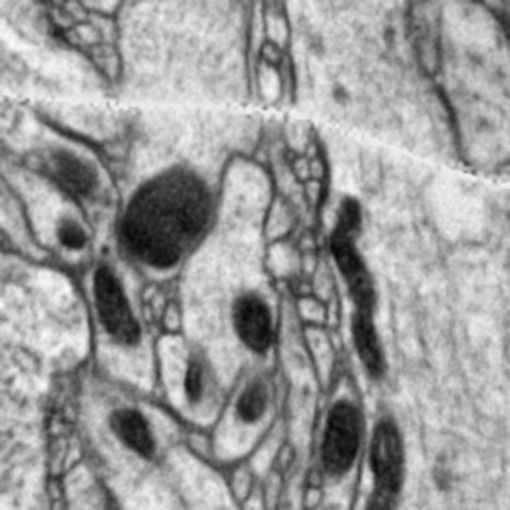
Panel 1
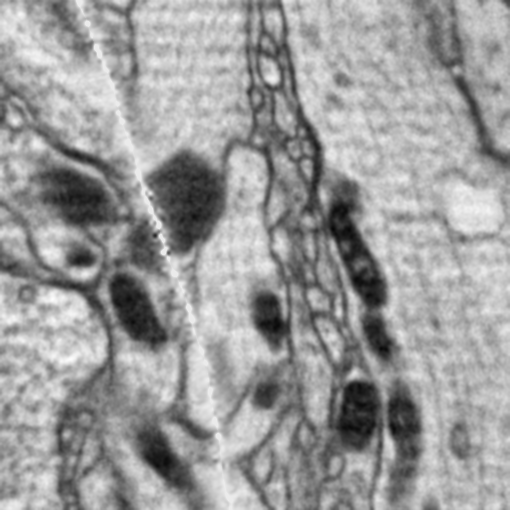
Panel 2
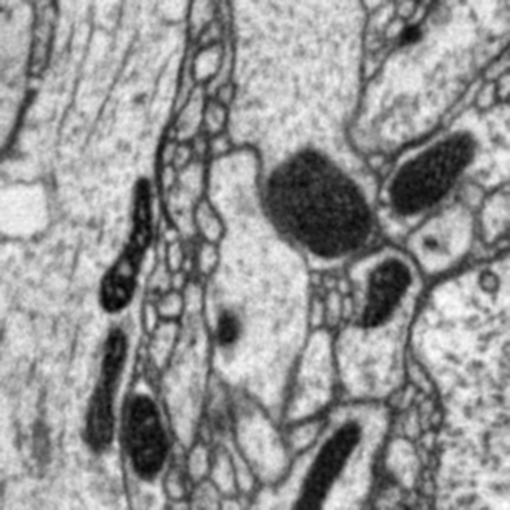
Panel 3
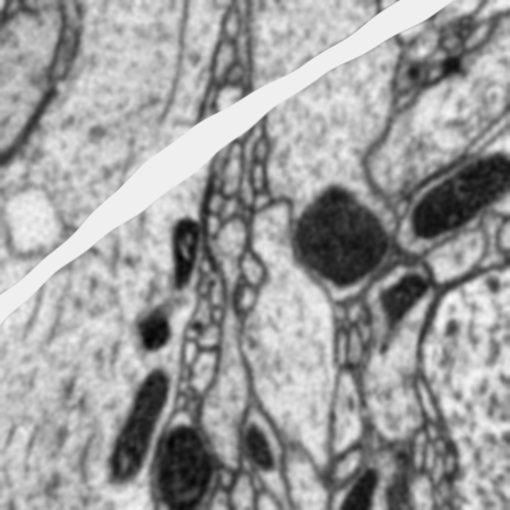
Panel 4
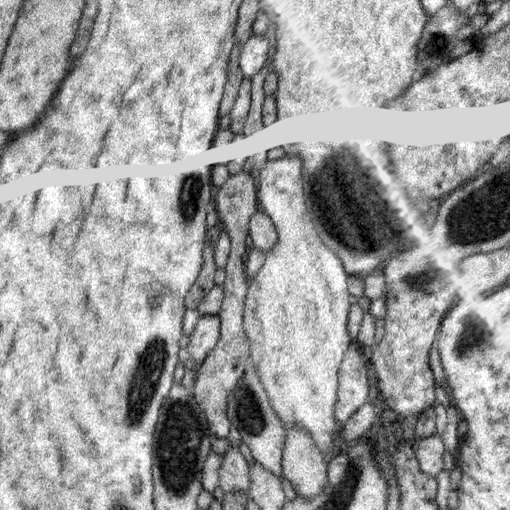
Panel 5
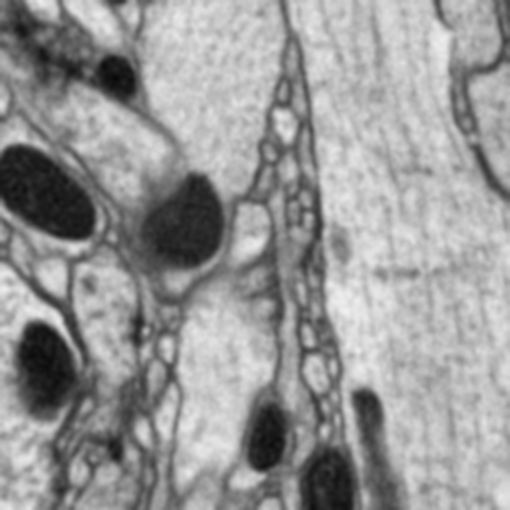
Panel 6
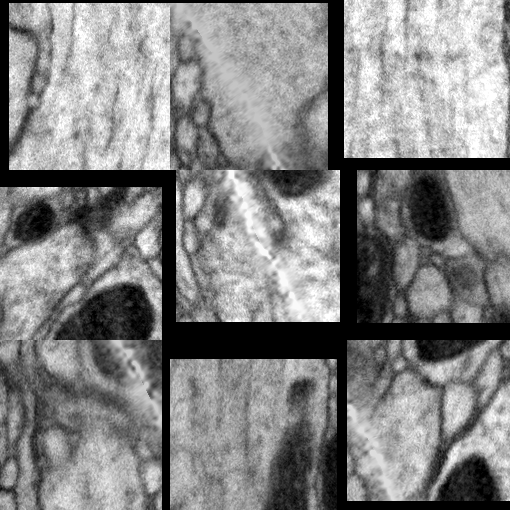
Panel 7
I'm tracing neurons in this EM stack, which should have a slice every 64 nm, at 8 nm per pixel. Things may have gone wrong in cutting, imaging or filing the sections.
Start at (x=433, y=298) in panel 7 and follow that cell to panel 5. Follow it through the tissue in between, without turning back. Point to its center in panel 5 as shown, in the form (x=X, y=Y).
(x=235, y=472)

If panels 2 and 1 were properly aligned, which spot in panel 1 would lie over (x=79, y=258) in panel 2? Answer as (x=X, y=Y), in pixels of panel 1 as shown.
(x=71, y=238)

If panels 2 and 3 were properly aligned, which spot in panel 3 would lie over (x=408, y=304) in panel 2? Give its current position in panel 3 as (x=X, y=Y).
(x=81, y=308)

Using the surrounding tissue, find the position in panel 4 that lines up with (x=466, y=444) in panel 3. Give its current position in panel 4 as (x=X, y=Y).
(x=482, y=493)

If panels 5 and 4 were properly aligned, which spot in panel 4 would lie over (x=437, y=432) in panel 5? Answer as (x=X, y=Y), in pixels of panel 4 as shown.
(x=426, y=465)

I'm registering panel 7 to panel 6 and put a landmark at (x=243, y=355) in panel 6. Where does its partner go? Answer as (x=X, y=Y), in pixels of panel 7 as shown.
(x=74, y=492)

